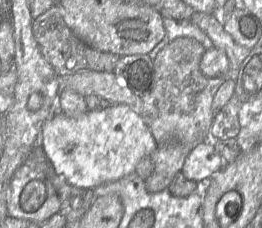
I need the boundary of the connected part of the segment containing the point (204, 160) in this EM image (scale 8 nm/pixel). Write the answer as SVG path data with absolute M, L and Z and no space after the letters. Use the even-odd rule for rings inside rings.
M204 141L193 147L183 164L181 174L198 182L210 178L223 168L225 162L210 141Z

